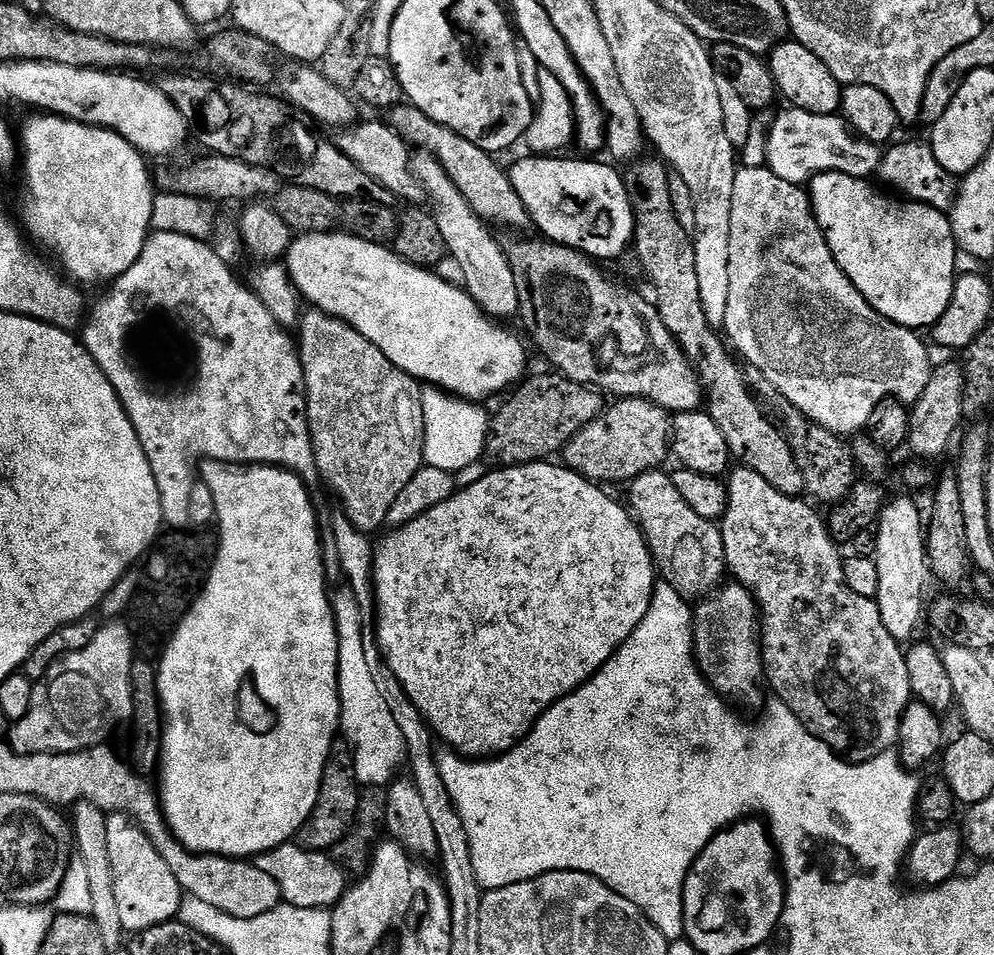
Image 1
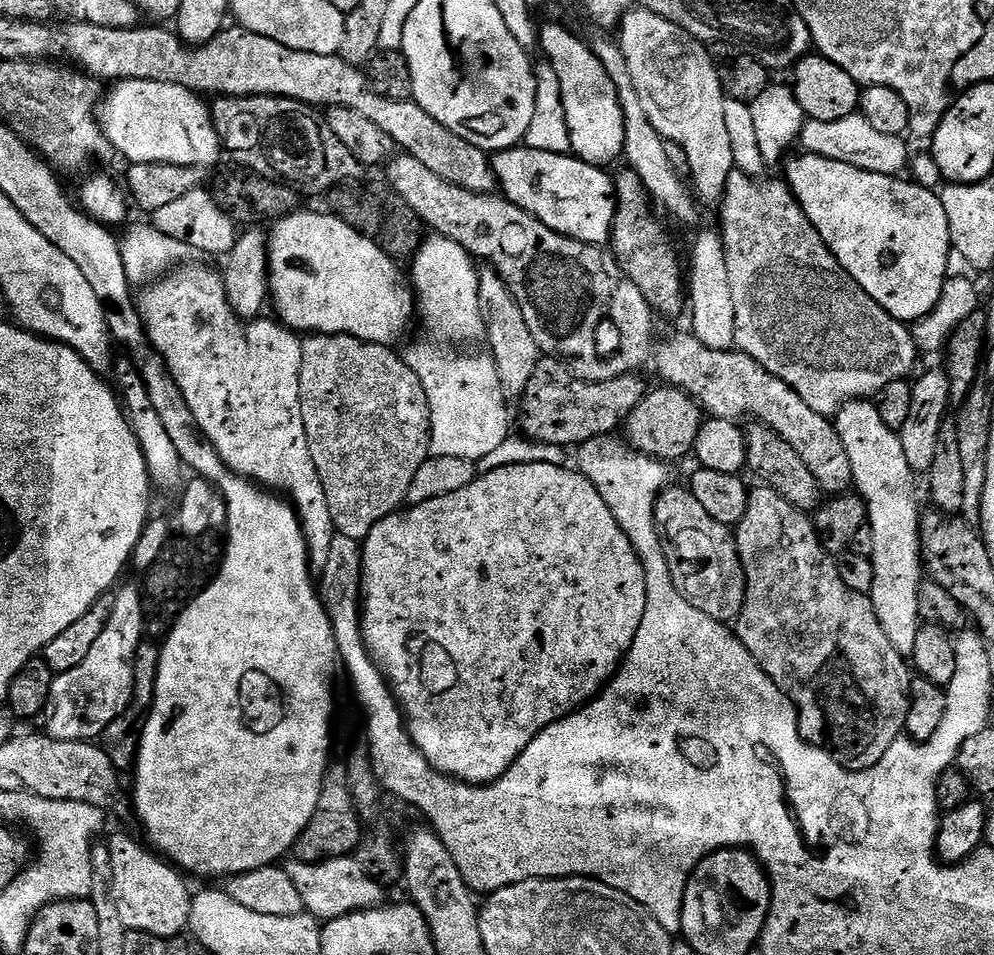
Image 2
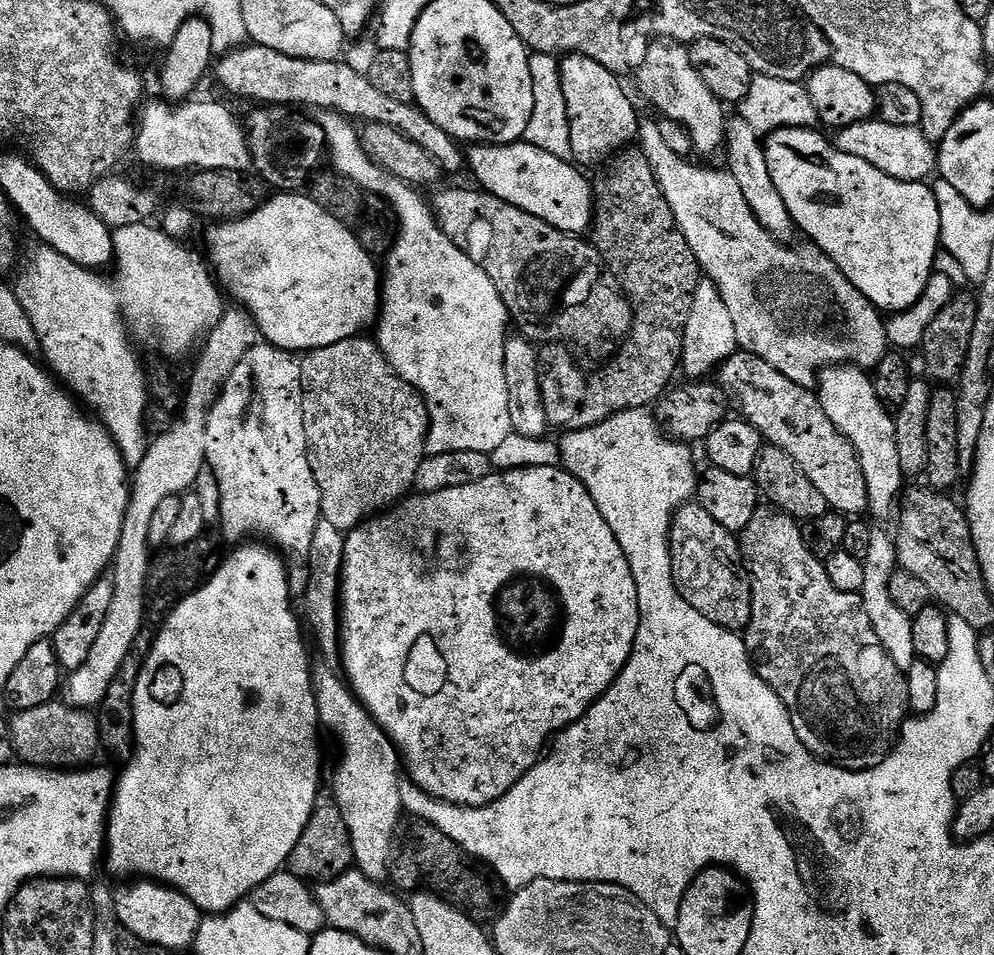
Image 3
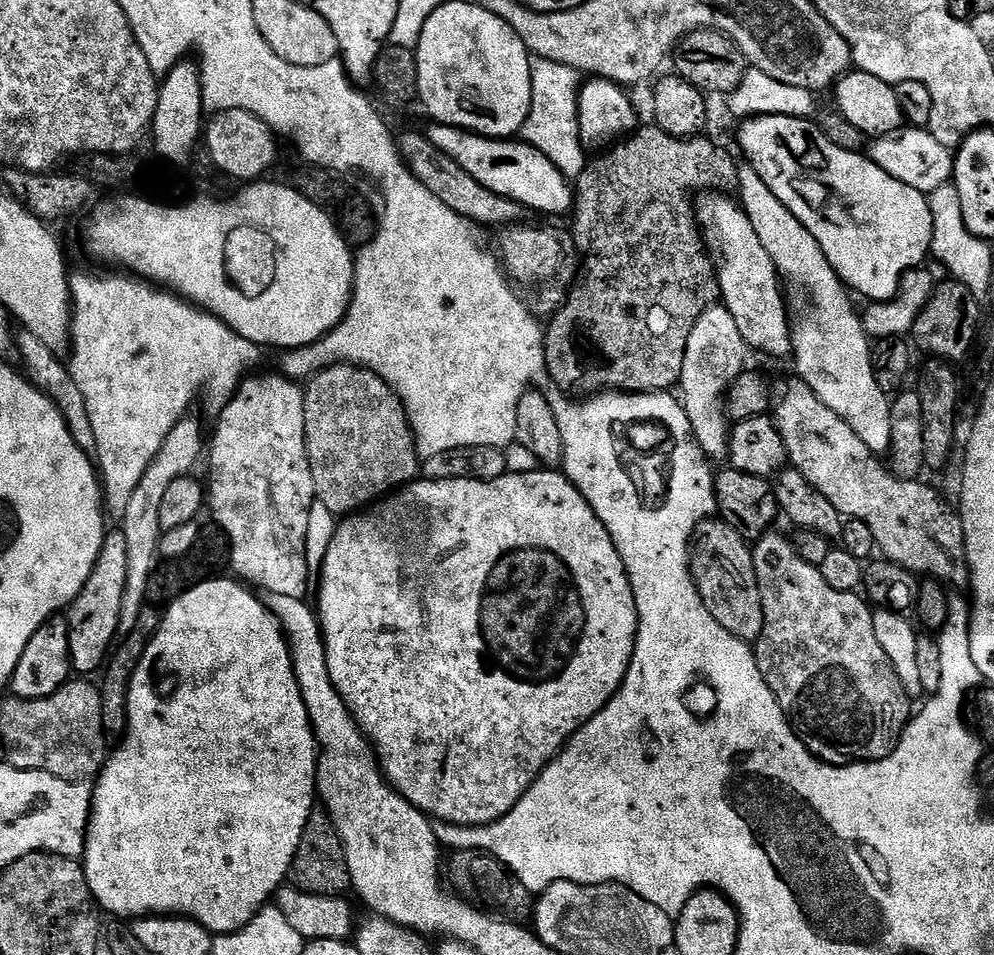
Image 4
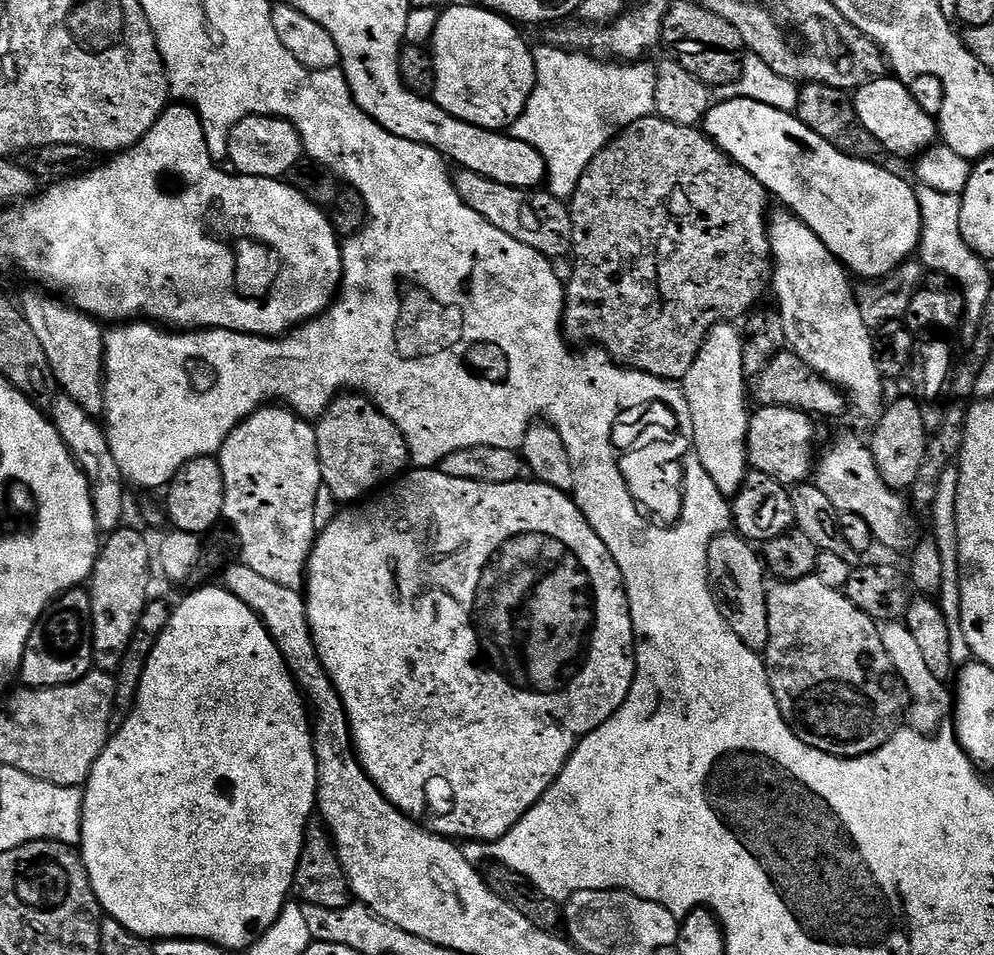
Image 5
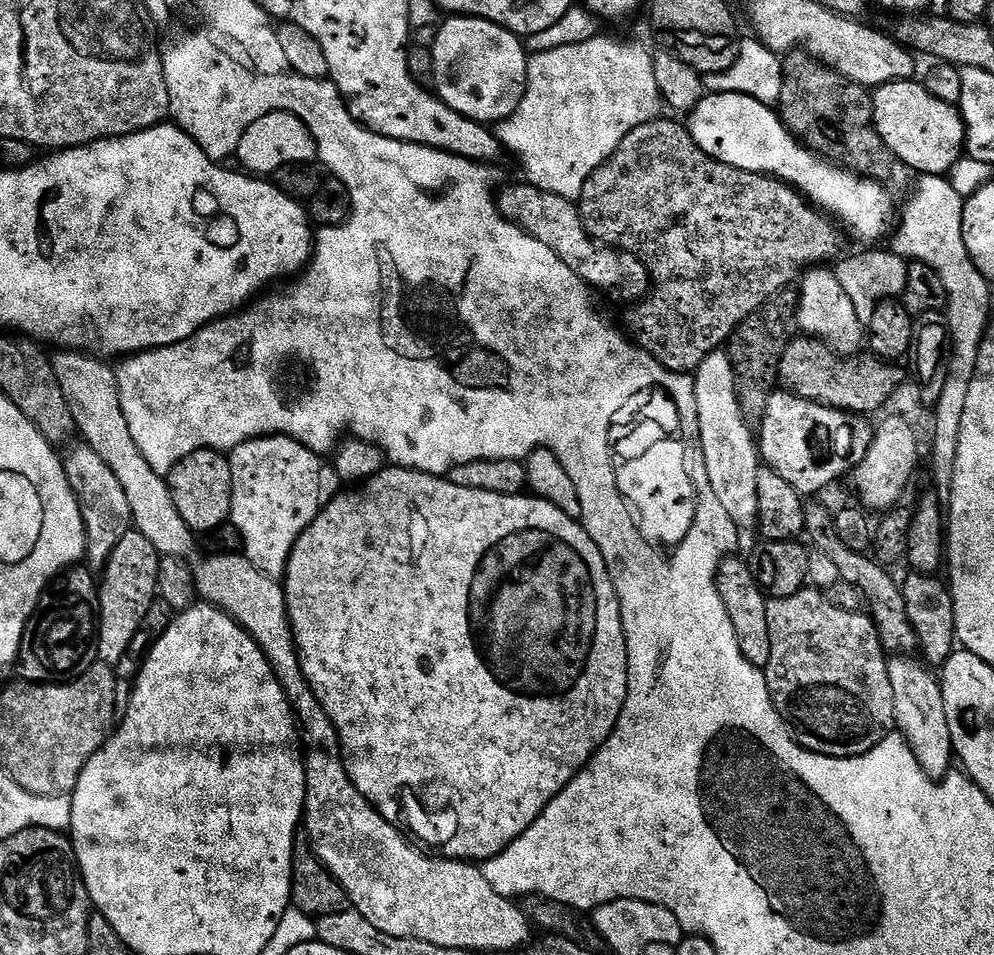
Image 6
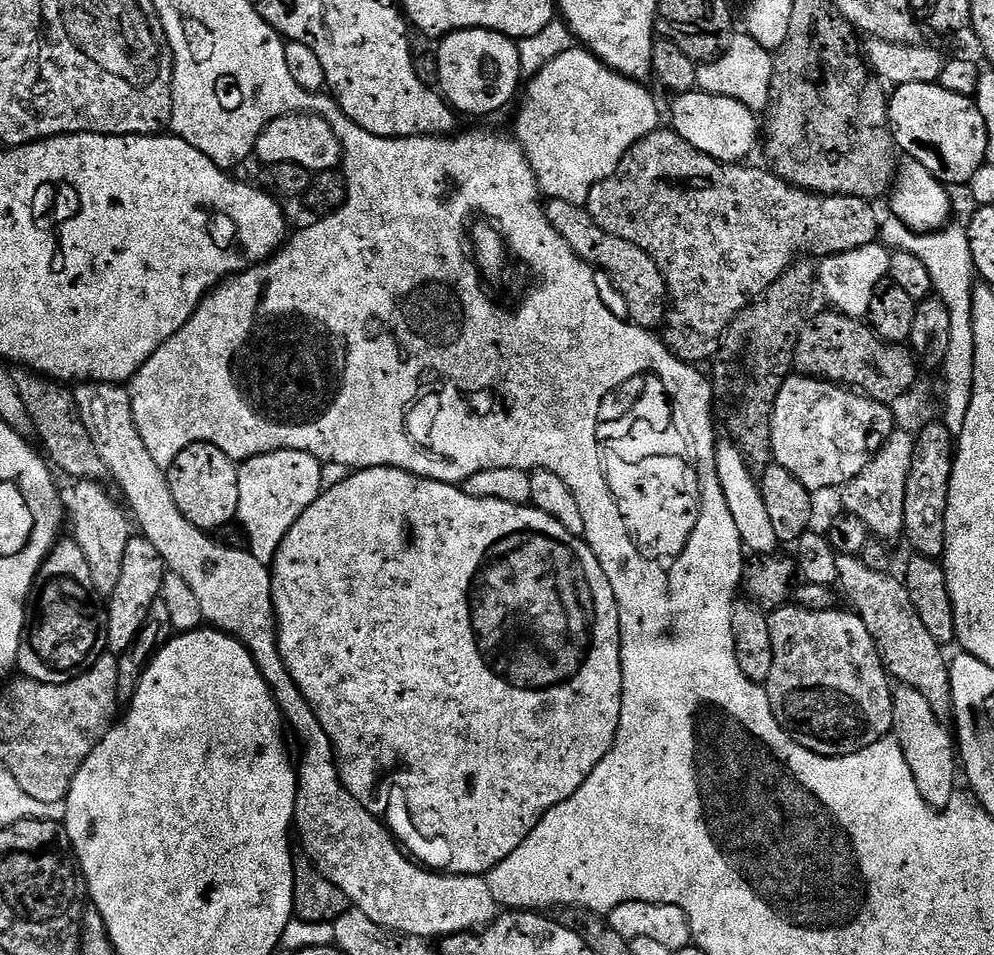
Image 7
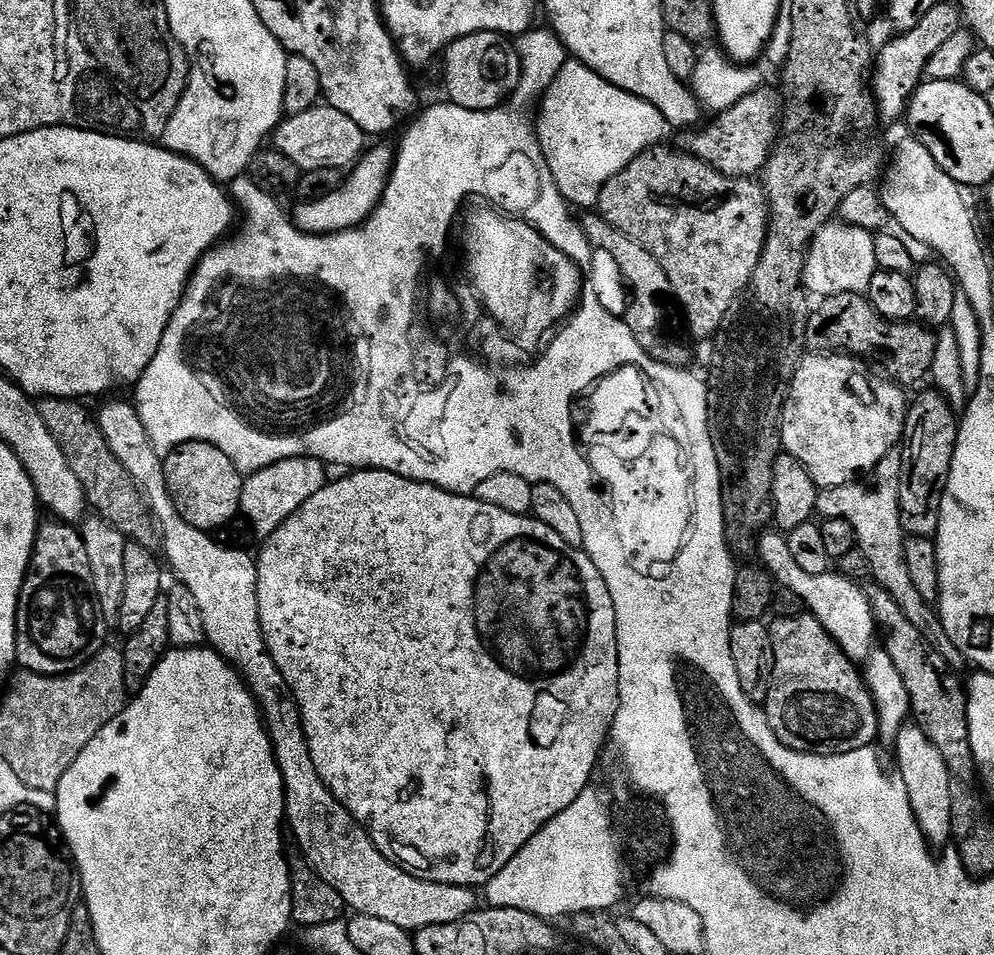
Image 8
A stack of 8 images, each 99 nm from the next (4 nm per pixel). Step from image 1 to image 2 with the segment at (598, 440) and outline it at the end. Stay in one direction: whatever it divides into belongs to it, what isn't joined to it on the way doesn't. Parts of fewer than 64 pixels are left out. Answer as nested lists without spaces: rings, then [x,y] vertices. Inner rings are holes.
[[[656,386],[653,390],[645,391],[642,402],[634,406],[622,425],[623,435],[628,447],[639,452],[642,456],[652,456],[656,460],[673,462],[691,453],[696,447],[698,430],[702,423],[702,409],[688,393],[680,388],[671,386]]]

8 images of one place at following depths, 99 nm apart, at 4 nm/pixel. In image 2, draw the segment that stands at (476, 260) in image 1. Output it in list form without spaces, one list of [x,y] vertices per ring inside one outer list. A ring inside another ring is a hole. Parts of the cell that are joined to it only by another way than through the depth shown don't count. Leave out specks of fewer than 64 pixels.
[[[481,267],[479,273],[478,306],[480,317],[484,320],[486,344],[492,347],[490,355],[498,370],[504,399],[516,402],[523,396],[526,382],[530,382],[530,374],[534,374],[534,366],[542,359],[542,353],[534,342],[530,334],[530,326],[526,326],[526,318],[522,318],[522,310],[510,294],[506,282],[502,282],[500,275],[490,267]]]

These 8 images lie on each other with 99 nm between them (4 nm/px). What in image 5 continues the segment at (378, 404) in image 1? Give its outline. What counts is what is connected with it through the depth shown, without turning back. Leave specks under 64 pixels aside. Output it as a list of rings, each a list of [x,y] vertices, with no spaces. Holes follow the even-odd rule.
[[[359,395],[337,396],[315,421],[314,427],[323,487],[327,495],[329,492],[341,504],[352,504],[375,493],[381,486],[395,481],[409,467],[404,435]]]

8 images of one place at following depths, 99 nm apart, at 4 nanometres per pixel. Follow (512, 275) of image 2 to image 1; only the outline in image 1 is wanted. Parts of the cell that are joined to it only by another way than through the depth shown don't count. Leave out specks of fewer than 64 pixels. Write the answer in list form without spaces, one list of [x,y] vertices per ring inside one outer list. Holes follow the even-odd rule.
[[[376,120],[370,121],[369,124],[360,122],[353,127],[343,129],[339,136],[338,147],[342,154],[346,154],[346,158],[350,158],[350,162],[362,166],[363,172],[370,174],[370,178],[374,178],[374,182],[378,182],[378,186],[386,186],[386,190],[390,190],[390,194],[394,194],[397,201],[407,202],[412,206],[420,206],[425,203],[423,201],[426,200],[425,190],[416,181],[416,175],[412,173],[410,145],[392,129],[391,124],[387,122],[379,124]],[[535,238],[536,240],[520,240],[517,244],[508,244],[506,251],[508,261],[514,270],[514,282],[518,282],[518,298],[520,299],[519,319],[524,319],[524,324],[528,327],[528,332],[532,335],[534,343],[540,347],[540,352],[553,364],[555,371],[568,380],[573,380],[576,384],[587,384],[589,388],[595,388],[601,393],[612,398],[631,398],[634,400],[649,400],[658,406],[665,408],[669,414],[677,412],[694,412],[705,403],[706,392],[700,386],[700,377],[696,374],[696,369],[688,355],[680,349],[680,344],[672,337],[670,330],[662,322],[658,314],[655,303],[643,300],[636,292],[631,292],[628,288],[623,288],[620,284],[615,284],[612,280],[607,280],[599,272],[597,261],[587,257],[575,248],[568,248],[565,244],[553,244],[547,238]]]

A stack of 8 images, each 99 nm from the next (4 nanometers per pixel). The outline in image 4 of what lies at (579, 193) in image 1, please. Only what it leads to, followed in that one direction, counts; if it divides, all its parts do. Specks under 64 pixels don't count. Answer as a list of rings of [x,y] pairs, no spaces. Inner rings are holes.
[[[433,123],[426,135],[442,154],[454,158],[470,178],[482,182],[486,190],[502,194],[518,202],[525,210],[532,208],[536,212],[545,212],[548,216],[560,216],[571,213],[574,208],[574,188],[563,174],[537,148],[521,142],[516,138],[493,138],[480,136],[477,132],[468,132],[465,128],[455,128],[449,124]]]

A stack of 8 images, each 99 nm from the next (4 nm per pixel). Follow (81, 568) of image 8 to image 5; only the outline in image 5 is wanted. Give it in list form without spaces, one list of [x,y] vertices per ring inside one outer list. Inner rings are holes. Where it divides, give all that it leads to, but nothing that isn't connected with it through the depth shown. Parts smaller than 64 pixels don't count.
[[[83,587],[72,588],[56,597],[32,628],[18,676],[29,688],[53,688],[66,686],[93,671],[93,668],[90,598]]]

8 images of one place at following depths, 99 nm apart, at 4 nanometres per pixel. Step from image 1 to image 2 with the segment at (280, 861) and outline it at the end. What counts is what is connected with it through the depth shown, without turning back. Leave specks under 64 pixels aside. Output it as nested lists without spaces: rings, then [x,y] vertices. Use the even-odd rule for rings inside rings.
[[[355,855],[322,862],[302,862],[293,859],[291,863],[292,865],[287,865],[286,868],[290,874],[290,882],[294,882],[298,895],[302,897],[305,913],[316,917],[317,921],[337,920],[346,914],[379,908],[385,903],[385,885],[370,878],[370,874],[366,874],[366,870]]]

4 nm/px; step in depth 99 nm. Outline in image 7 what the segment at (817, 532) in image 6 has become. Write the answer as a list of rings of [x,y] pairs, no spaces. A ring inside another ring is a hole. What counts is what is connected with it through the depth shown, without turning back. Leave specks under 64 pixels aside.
[[[838,555],[839,591],[849,600],[851,611],[866,622],[870,638],[874,638],[884,669],[897,685],[916,688],[930,702],[934,714],[942,721],[952,720],[952,691],[950,690],[949,661],[944,660],[945,649],[934,639],[930,630],[918,618],[914,602],[906,590],[903,579],[891,571],[879,573],[870,570],[857,556]]]

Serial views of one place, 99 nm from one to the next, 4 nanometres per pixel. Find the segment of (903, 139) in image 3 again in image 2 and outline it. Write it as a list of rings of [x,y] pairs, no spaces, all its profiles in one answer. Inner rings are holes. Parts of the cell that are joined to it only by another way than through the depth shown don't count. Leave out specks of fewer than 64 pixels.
[[[862,115],[847,116],[838,122],[818,122],[808,120],[802,128],[798,144],[804,152],[813,152],[822,158],[830,158],[838,162],[853,164],[859,168],[865,168],[867,172],[874,174],[886,174],[896,176],[909,167],[910,151],[904,145],[905,141],[898,136],[890,134],[878,134],[870,122]]]

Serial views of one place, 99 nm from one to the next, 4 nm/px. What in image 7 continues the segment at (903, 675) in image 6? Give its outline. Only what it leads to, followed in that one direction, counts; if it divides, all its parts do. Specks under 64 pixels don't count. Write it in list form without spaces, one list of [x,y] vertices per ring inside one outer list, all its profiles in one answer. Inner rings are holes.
[[[897,687],[892,693],[892,705],[894,706],[894,718],[892,719],[892,732],[895,743],[902,746],[902,754],[906,766],[910,768],[912,783],[916,784],[920,799],[927,802],[929,808],[943,810],[951,805],[956,792],[956,772],[958,776],[958,752],[954,747],[954,736],[946,729],[945,721],[940,720],[934,714],[930,702],[916,688]]]

